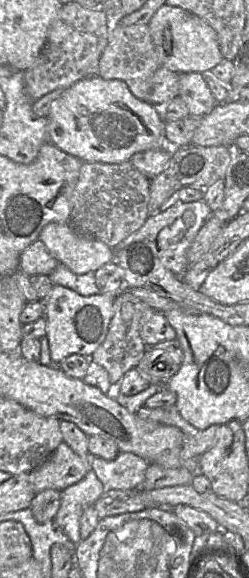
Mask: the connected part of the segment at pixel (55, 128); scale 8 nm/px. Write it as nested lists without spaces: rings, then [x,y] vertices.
[[[94,75],[77,81],[52,103],[46,118],[49,141],[83,162],[117,164],[130,161],[138,152],[164,146],[165,122],[152,104],[138,99],[128,85],[119,79],[105,80]]]

